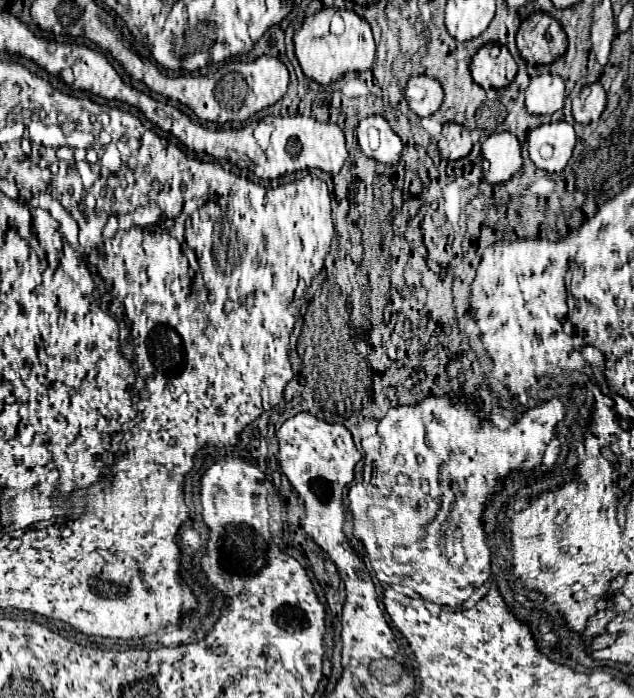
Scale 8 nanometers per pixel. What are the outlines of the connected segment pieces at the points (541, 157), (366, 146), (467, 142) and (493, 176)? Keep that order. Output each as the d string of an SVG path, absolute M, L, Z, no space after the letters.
M565 121L539 125L529 133L531 161L543 171L561 173L571 159L575 141L575 129Z
M371 115L357 127L359 147L367 157L373 157L385 165L397 165L403 153L401 137L389 127L385 117Z
M445 123L443 137L439 139L439 151L443 159L457 161L469 155L471 151L471 135L459 123Z
M493 133L481 145L483 157L489 161L489 171L485 179L489 183L505 183L509 181L521 167L521 145L513 133Z

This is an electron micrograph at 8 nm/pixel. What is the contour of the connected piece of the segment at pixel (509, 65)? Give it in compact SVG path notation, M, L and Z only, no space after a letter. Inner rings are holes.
M493 45L481 47L471 61L471 75L483 89L507 87L517 75L517 63L513 61L507 47L501 47L499 57L491 57Z

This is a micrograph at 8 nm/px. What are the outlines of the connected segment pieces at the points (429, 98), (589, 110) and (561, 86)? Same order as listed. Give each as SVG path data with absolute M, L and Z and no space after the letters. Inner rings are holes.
M417 75L411 77L405 89L405 99L419 117L427 117L439 111L443 103L443 87L439 81L427 77L427 75Z
M593 83L589 87L587 97L575 97L573 99L573 117L577 123L591 123L597 121L607 105L605 89L599 83Z
M549 73L535 77L525 89L525 109L531 115L553 115L565 103L565 83Z

